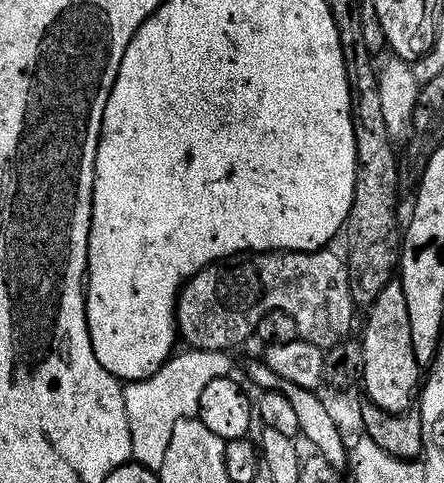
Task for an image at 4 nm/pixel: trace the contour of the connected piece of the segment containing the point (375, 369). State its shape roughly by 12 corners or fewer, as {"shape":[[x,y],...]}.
{"shape":[[401,280],[365,313],[365,400],[405,414],[420,366]]}

